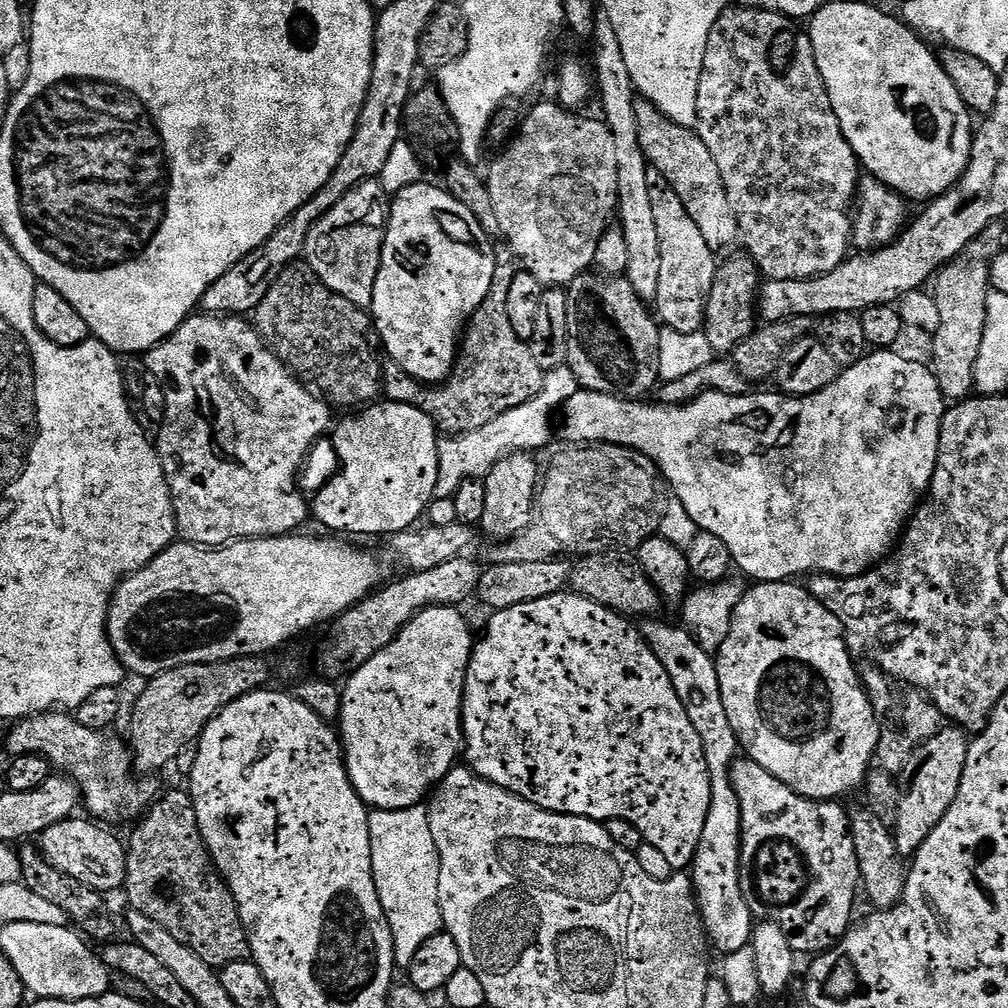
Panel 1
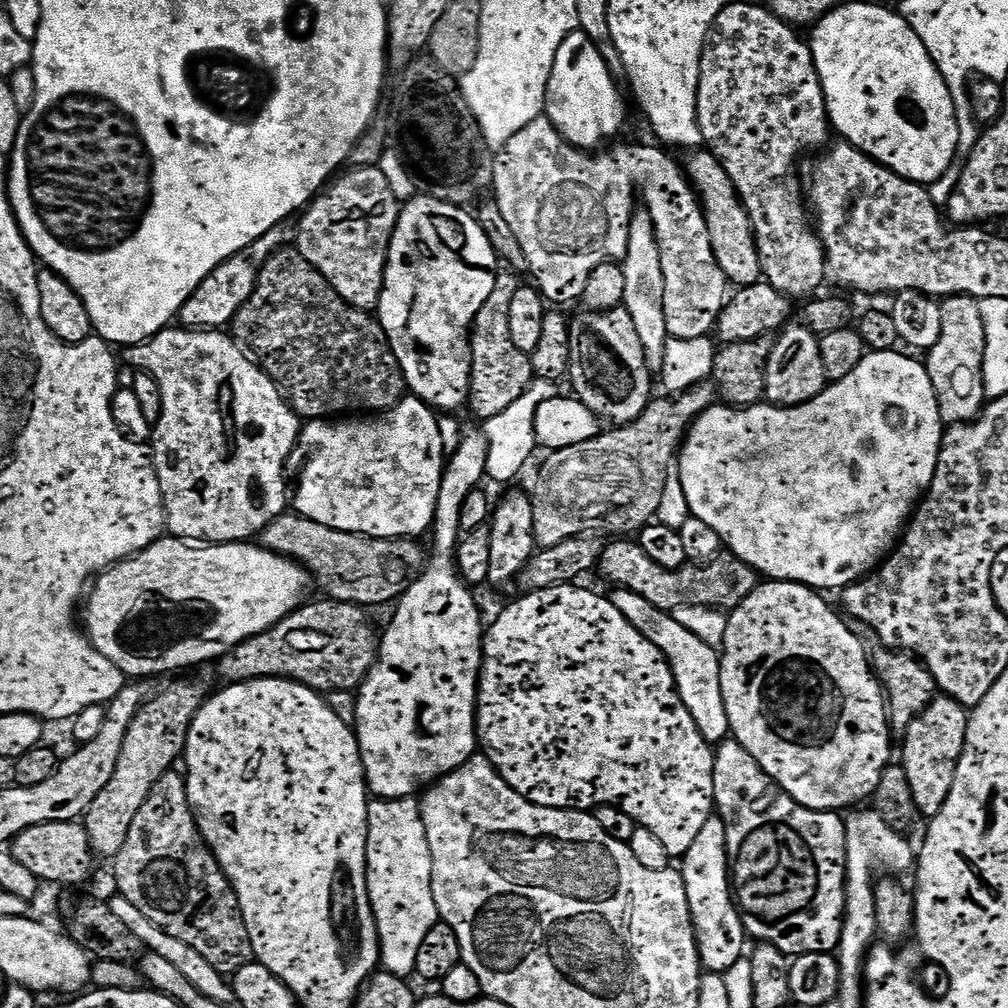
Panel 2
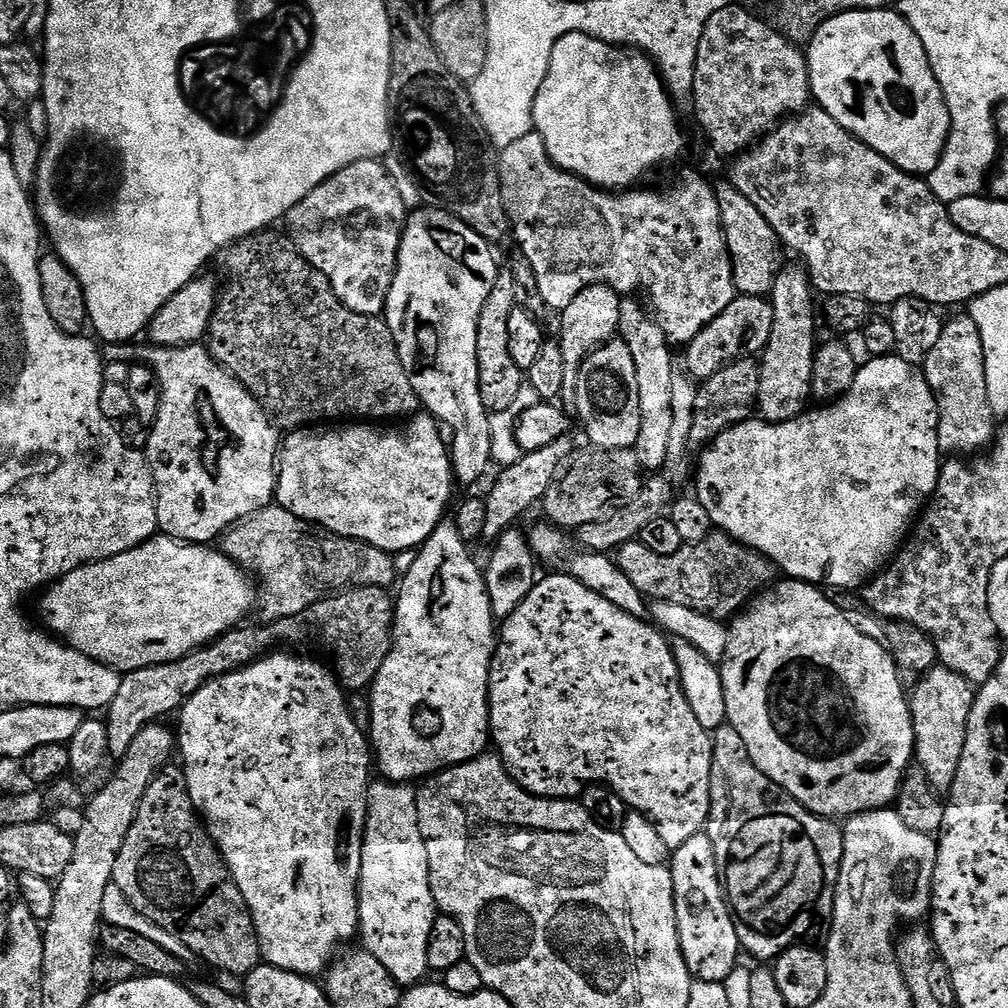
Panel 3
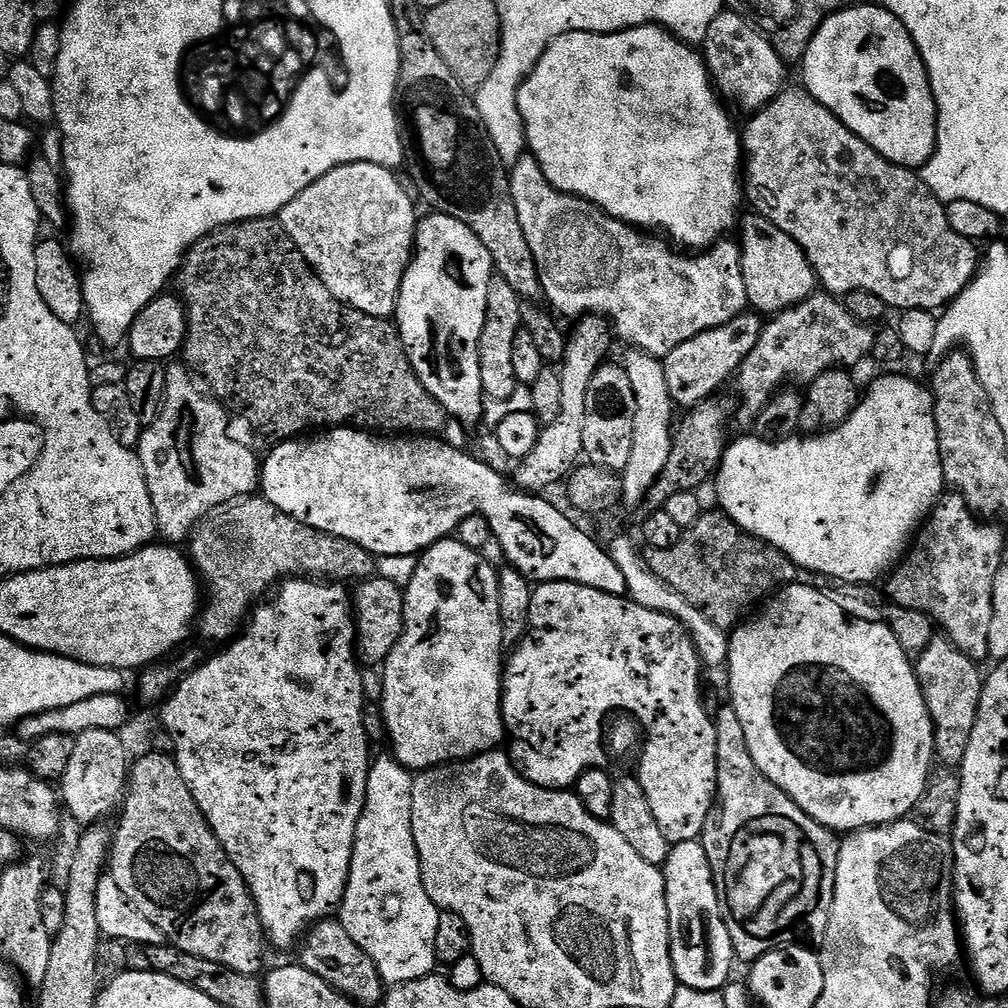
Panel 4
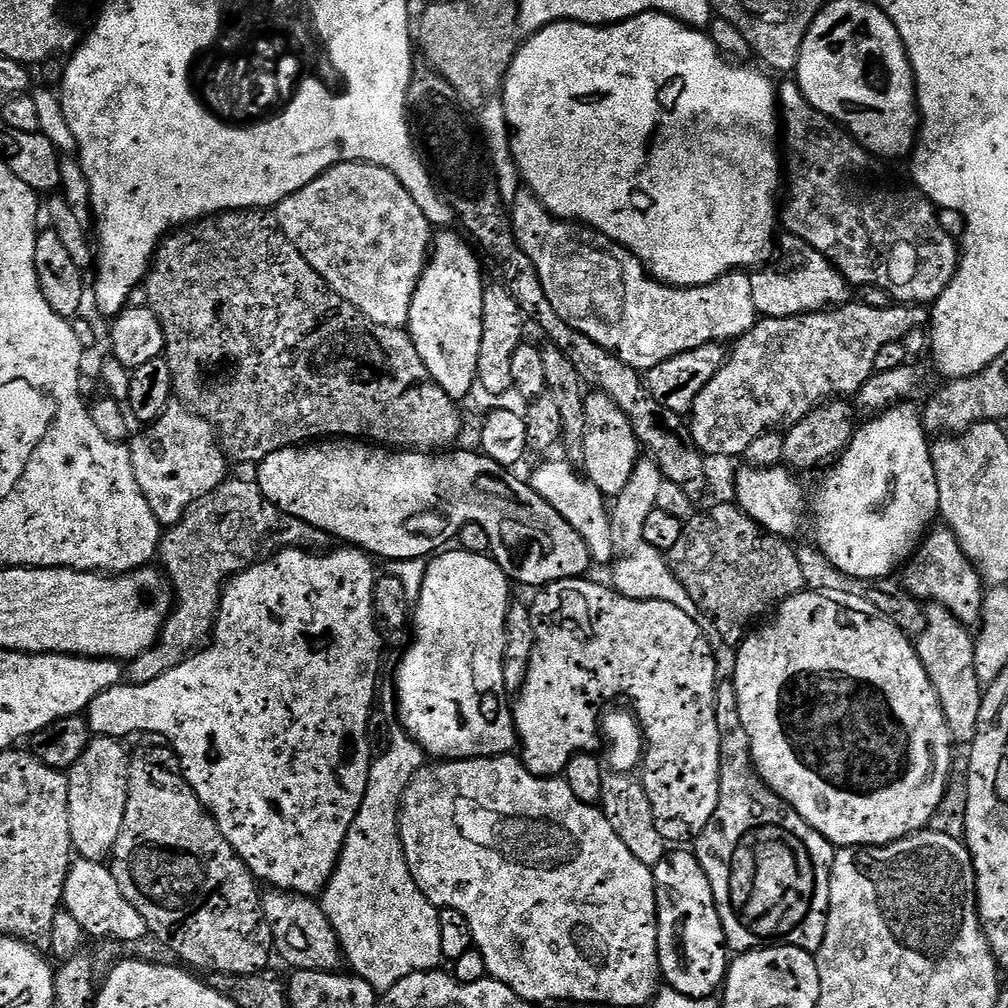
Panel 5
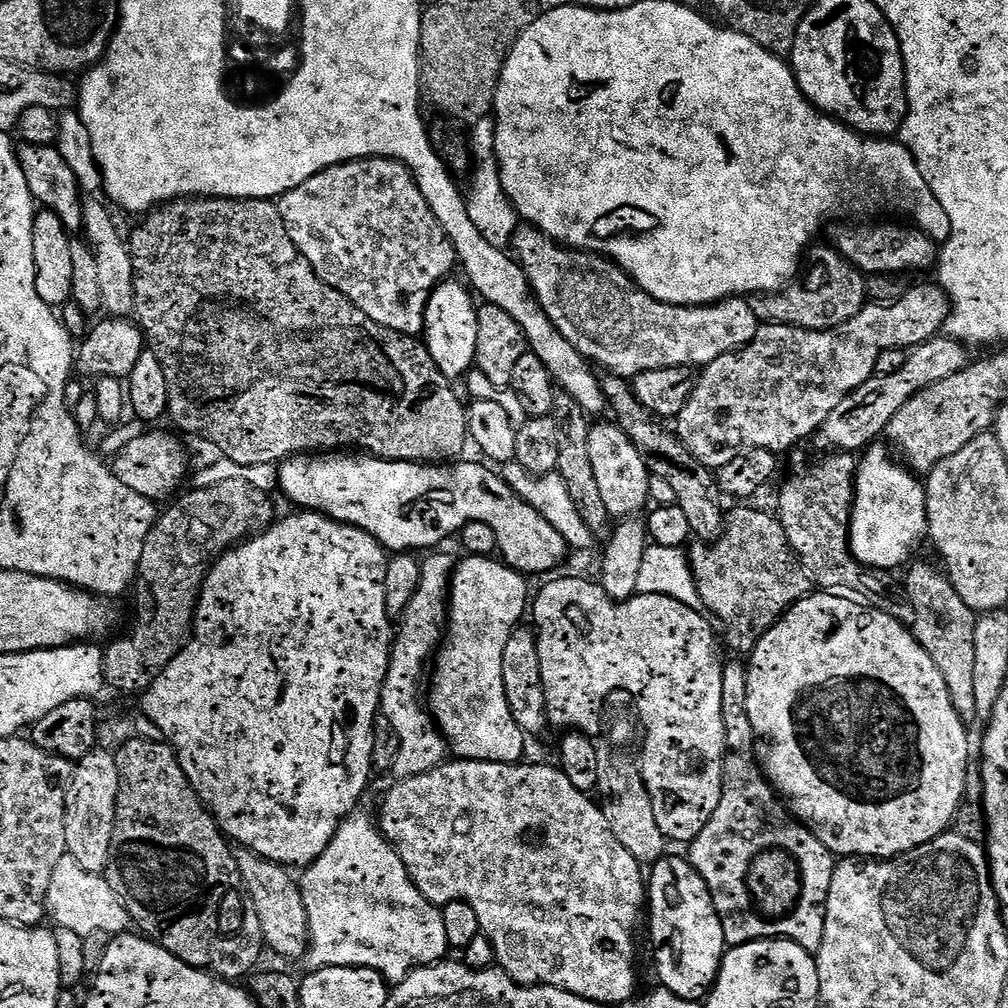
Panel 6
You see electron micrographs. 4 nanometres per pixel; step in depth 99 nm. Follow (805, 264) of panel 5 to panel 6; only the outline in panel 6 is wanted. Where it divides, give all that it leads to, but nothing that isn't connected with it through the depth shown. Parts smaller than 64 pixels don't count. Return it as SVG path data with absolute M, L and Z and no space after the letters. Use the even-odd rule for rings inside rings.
M828 246L825 252L818 253L816 260L824 264L824 268L814 269L812 276L816 280L824 280L824 288L789 286L771 294L753 295L750 303L756 319L766 324L785 324L806 330L830 330L834 326L842 326L842 322L850 322L854 314L861 312L864 305L869 303L865 273L859 272L832 246Z

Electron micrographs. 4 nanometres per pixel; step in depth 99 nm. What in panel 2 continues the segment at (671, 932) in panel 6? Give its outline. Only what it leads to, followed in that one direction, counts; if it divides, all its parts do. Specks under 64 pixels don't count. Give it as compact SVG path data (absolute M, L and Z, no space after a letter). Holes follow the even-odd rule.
M713 814L702 826L698 838L682 857L682 871L686 886L686 902L690 906L692 925L696 927L696 945L700 955L700 966L704 972L723 974L745 955L744 917L734 899L730 879L730 857L726 842L726 826L719 815Z

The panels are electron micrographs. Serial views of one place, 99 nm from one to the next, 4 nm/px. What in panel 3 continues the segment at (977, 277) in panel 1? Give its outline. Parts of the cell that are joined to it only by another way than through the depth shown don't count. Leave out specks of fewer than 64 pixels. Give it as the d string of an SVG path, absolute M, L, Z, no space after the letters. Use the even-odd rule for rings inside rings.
M971 315L956 316L952 321L949 319L938 342L929 352L923 353L922 360L924 377L938 406L941 453L959 454L964 458L983 453L998 435L998 418L990 410L990 394L986 394L986 358L982 334L978 334L978 326Z

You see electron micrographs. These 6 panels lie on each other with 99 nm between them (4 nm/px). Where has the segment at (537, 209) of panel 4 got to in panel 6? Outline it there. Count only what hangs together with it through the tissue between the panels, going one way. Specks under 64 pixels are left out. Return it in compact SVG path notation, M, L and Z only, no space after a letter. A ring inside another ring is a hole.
M535 226L517 227L514 237L515 259L528 275L536 301L546 310L550 322L593 365L601 364L613 376L631 378L646 370L663 368L703 369L727 352L745 347L761 326L751 303L744 298L719 300L717 304L678 306L667 304L642 290L613 260L595 252L581 252L561 246Z

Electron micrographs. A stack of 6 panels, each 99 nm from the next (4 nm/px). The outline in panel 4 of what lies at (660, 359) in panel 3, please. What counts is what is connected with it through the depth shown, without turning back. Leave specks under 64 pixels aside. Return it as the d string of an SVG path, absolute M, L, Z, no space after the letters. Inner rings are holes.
M628 350L622 359L622 367L626 370L626 378L630 378L630 386L634 390L634 430L630 442L630 462L626 462L624 471L619 477L623 492L623 507L632 508L635 504L643 505L648 499L648 492L654 482L662 474L662 466L666 466L666 458L670 458L672 449L672 433L674 431L674 405L666 390L666 372L664 365L657 357L647 356L639 350Z

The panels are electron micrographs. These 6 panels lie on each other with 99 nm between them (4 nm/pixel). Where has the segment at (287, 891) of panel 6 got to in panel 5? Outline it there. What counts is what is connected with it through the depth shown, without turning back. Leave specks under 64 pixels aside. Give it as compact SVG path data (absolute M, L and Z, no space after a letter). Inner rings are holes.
M268 890L262 896L264 916L272 927L272 943L277 957L280 956L293 969L302 972L334 972L345 963L340 939L326 918L323 907L311 896L297 896L294 892Z

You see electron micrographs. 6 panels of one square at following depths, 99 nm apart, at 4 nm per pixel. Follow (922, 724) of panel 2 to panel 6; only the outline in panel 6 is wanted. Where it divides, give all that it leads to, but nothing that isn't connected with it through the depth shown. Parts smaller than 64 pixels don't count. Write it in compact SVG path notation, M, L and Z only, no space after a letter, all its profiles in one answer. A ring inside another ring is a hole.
M915 564L907 569L909 572L908 580L906 579L906 591L916 615L910 631L924 647L926 654L934 658L934 666L942 670L942 678L946 682L946 690L950 692L950 702L954 704L954 710L964 721L975 721L974 630L977 613L972 612L970 606L962 602L962 598L958 598L958 590L954 590L951 580L939 567L936 569L932 564Z

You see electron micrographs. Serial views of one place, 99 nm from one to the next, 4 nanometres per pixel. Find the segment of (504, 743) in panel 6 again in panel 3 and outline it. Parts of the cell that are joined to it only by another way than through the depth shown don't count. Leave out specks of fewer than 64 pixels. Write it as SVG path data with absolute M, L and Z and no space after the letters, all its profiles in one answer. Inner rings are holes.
M445 518L430 534L430 538L421 544L414 566L403 573L399 581L400 597L397 595L394 600L394 619L392 622L392 649L382 662L382 670L378 670L376 681L372 684L370 695L372 698L372 709L370 710L370 747L374 753L374 764L385 781L394 784L406 784L409 782L420 782L429 776L435 776L446 768L453 768L459 764L470 762L476 756L485 755L490 744L490 710L488 709L488 683L490 682L490 670L492 669L492 655L496 653L498 643L498 621L492 614L490 606L490 594L488 584L484 580L484 573L481 565L476 565L474 557L468 553L469 545L458 534L455 523Z

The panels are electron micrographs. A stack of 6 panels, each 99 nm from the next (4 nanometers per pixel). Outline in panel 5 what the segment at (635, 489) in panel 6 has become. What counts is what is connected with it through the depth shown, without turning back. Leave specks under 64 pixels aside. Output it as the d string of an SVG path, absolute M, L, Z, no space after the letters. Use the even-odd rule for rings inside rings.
M595 390L589 391L584 397L584 409L586 410L586 434L584 435L583 471L586 473L586 479L594 486L598 486L598 490L605 498L614 498L622 494L622 490L626 490L626 484L630 482L630 474L634 474L636 461L641 459L641 445L634 434L630 418L626 418L622 406L618 406L618 402L614 402L610 394Z

